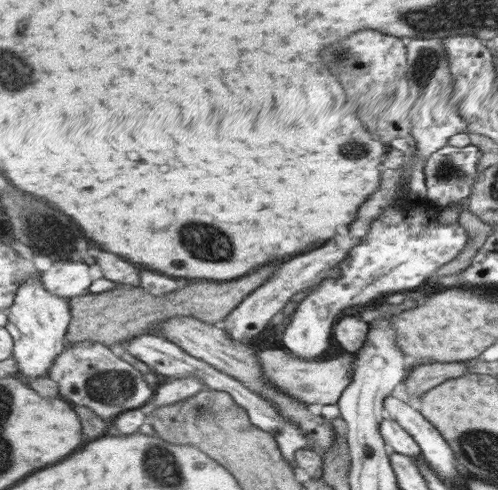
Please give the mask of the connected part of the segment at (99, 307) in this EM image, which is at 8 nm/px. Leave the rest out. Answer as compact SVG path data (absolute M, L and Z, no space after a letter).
M269 264L261 268L259 272L251 276L243 276L237 280L237 286L233 282L229 284L219 284L219 282L203 282L197 280L197 284L187 284L182 289L173 292L165 297L152 297L144 289L129 286L129 284L119 284L118 288L102 294L86 293L80 297L70 300L73 318L68 329L68 344L77 344L91 340L92 342L101 342L105 346L110 343L119 343L122 345L125 340L131 340L135 336L141 336L141 328L157 328L161 323L169 318L177 316L195 317L195 306L197 306L197 318L209 325L215 322L225 321L227 316L231 315L231 310L236 310L245 297L257 291L261 284L275 272L275 266Z

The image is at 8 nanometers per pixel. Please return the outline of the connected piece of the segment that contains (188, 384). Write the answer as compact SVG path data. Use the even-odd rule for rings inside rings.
M175 378L156 389L156 395L149 408L173 406L173 404L188 400L208 388L209 386L203 380L197 380L197 378Z

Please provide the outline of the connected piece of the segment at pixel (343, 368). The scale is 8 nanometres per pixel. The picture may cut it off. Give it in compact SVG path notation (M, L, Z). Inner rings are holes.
M267 349L257 352L265 377L271 385L275 385L277 389L287 392L294 398L299 398L307 404L338 404L345 389L353 382L354 372L356 368L356 355L354 353L337 355L331 359L315 359L309 361L297 357L297 355L287 354L282 349Z

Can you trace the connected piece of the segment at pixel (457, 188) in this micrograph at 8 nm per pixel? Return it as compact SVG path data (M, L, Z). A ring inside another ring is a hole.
M474 140L461 148L445 144L431 153L423 165L426 199L429 203L442 209L449 202L460 202L466 198L472 184L475 184L475 181L480 178L476 166L479 158L481 158L481 151L477 148Z

